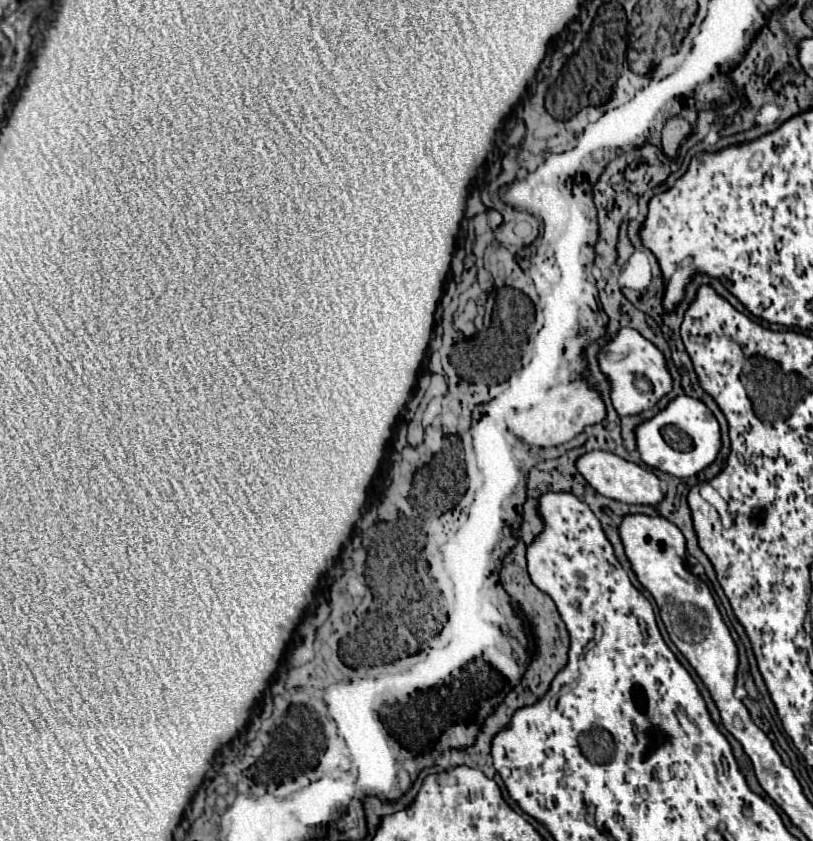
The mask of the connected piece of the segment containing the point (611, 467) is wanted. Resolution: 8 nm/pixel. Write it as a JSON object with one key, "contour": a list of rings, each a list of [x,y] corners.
{"contour":[[[608,451],[584,453],[576,461],[576,469],[604,497],[624,501],[624,503],[642,503],[642,505],[654,505],[654,503],[662,501],[660,479],[650,469],[644,469],[636,463],[630,463],[614,453],[608,453]]]}

